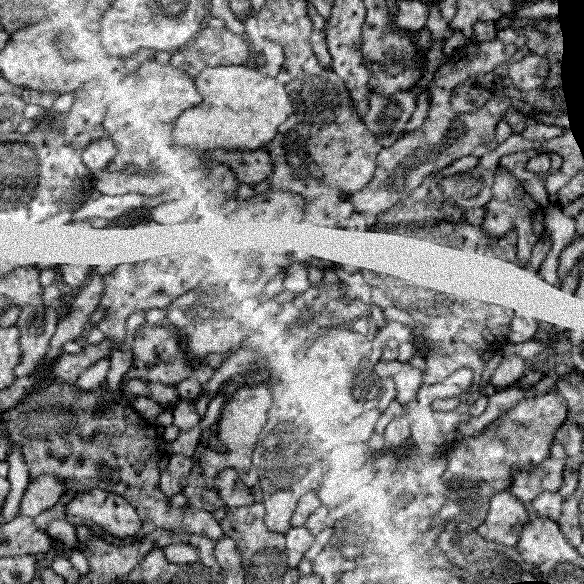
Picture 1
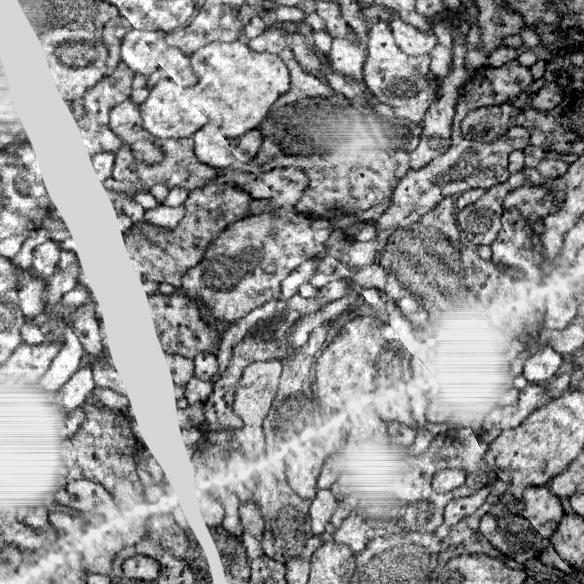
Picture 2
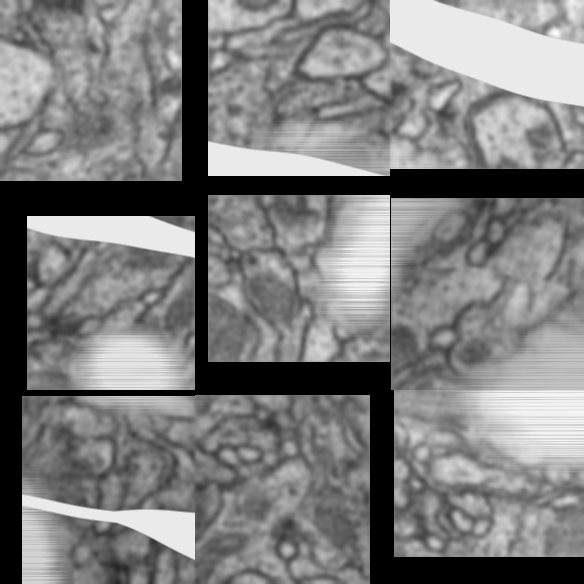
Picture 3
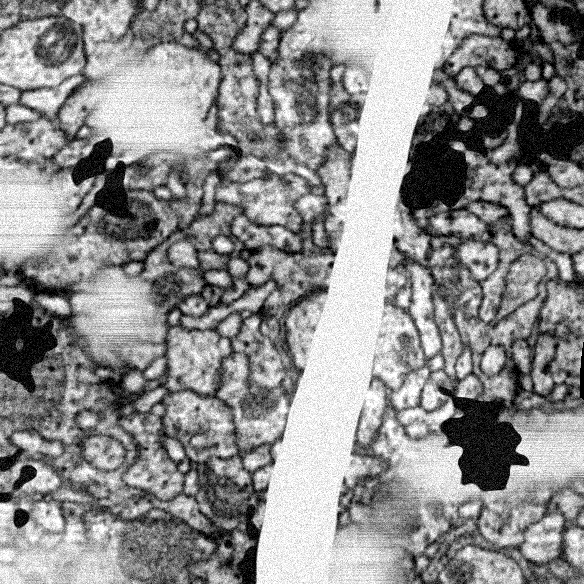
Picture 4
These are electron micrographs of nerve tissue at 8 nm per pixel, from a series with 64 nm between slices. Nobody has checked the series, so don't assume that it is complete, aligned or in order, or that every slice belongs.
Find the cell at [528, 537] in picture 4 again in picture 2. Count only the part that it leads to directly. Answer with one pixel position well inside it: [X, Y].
[543, 514]

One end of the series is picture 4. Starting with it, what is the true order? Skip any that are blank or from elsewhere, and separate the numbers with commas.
4, 3, 1, 2

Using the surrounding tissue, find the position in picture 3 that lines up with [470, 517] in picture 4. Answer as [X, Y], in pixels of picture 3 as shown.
[439, 348]

